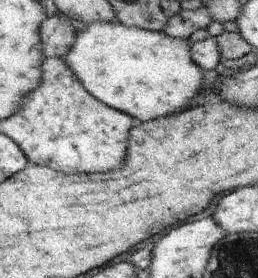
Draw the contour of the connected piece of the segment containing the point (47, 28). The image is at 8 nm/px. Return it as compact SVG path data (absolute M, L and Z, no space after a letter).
M66 17L46 18L39 31L44 55L64 58L76 41L77 31Z

